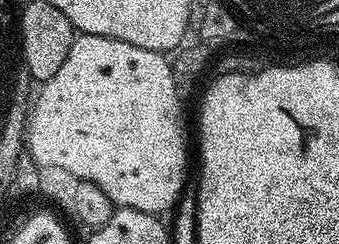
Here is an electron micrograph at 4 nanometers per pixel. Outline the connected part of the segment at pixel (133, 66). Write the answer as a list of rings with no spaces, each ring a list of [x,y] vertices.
[[[78,34],[75,35],[71,49],[68,50],[60,70],[56,71],[51,80],[43,83],[38,90],[38,97],[34,100],[34,108],[32,104],[28,112],[28,131],[25,138],[28,151],[38,167],[42,170],[59,168],[60,171],[74,176],[75,181],[87,180],[100,186],[100,190],[104,190],[104,194],[108,194],[111,202],[119,208],[163,214],[162,212],[168,211],[177,202],[178,195],[182,192],[182,183],[186,180],[186,128],[182,125],[184,104],[176,96],[171,61],[163,53],[144,50],[140,46],[132,46],[132,42],[120,42],[116,38]]]

